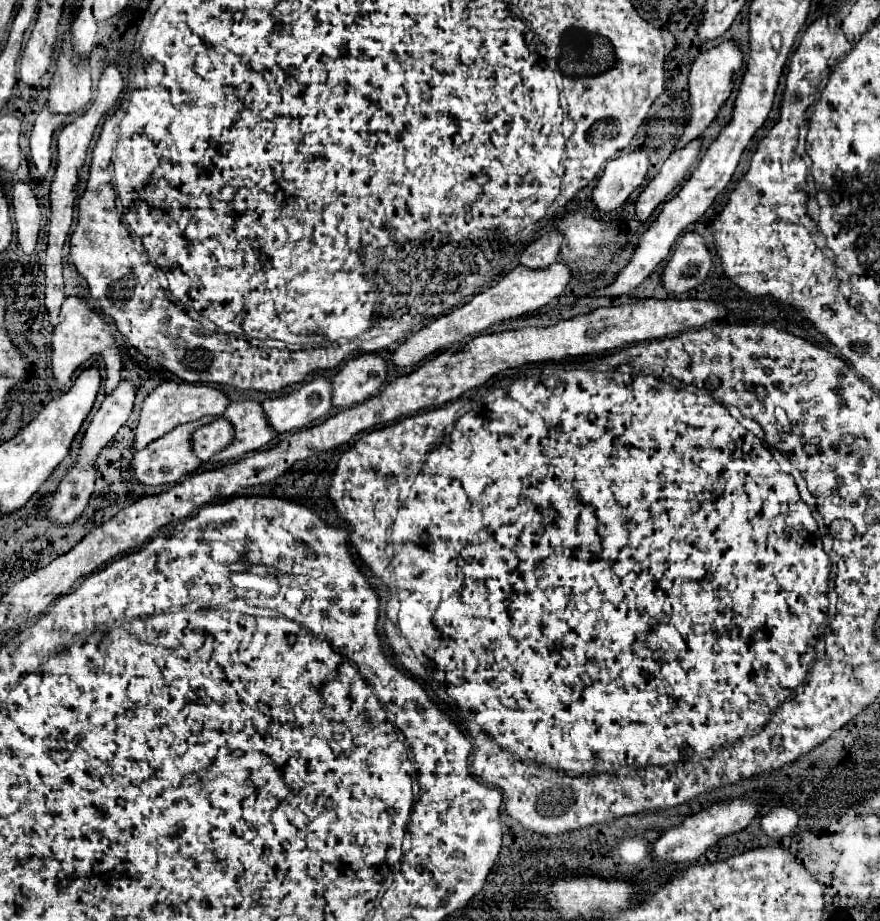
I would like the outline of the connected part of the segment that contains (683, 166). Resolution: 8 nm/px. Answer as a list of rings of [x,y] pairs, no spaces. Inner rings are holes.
[[[701,137],[687,143],[687,147],[675,149],[669,159],[663,163],[663,169],[657,177],[649,181],[649,185],[641,191],[641,195],[635,201],[635,211],[641,221],[647,221],[651,213],[665,203],[671,193],[685,181],[691,167],[697,163],[697,157],[701,153]]]

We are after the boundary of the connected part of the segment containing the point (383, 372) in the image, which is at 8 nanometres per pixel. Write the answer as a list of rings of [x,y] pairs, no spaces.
[[[377,353],[357,355],[333,377],[333,407],[347,409],[377,395],[389,375],[389,361]]]

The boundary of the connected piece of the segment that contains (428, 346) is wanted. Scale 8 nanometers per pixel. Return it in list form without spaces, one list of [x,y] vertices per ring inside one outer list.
[[[555,261],[551,263],[551,267],[545,269],[529,269],[523,265],[517,265],[513,271],[509,271],[499,283],[495,283],[493,287],[489,287],[487,291],[475,295],[469,303],[465,303],[463,307],[457,307],[455,311],[437,317],[435,321],[431,321],[429,325],[425,325],[423,329],[419,329],[417,333],[413,333],[405,343],[401,343],[393,355],[391,361],[399,367],[407,367],[407,365],[415,365],[419,361],[423,361],[425,357],[433,357],[439,349],[449,347],[451,343],[459,343],[463,341],[467,335],[475,335],[485,331],[487,327],[495,325],[497,321],[503,319],[511,319],[511,317],[519,317],[525,313],[533,313],[539,311],[541,307],[545,307],[547,303],[551,303],[555,297],[559,297],[563,293],[563,289],[567,287],[567,283],[571,281],[573,273],[569,269],[567,263],[563,261]]]

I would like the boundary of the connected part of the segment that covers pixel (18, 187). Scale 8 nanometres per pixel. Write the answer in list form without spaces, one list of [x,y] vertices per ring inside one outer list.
[[[15,183],[11,191],[11,201],[13,201],[13,219],[19,245],[25,253],[33,253],[43,219],[39,201],[27,183]]]

